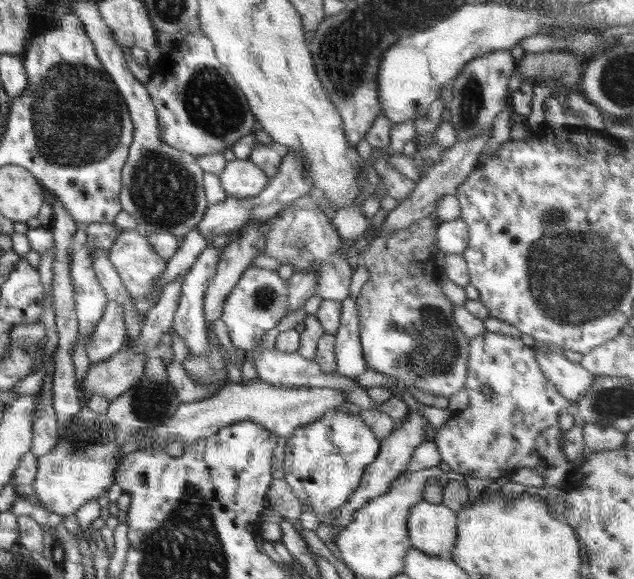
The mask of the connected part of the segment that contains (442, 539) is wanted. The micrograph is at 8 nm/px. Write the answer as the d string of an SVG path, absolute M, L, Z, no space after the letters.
M422 500L409 508L407 531L411 547L429 556L450 559L457 540L457 515L442 504Z

